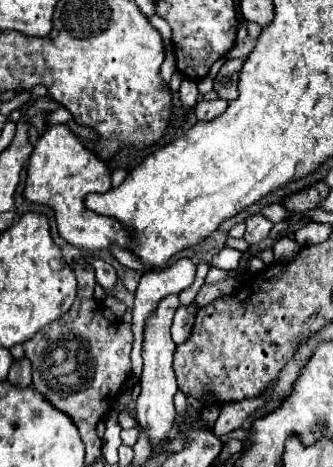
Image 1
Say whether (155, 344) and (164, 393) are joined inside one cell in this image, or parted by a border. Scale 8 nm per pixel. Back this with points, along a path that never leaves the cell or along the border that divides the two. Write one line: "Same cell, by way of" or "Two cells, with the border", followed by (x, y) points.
Same cell, by way of (164, 351), (167, 390)

